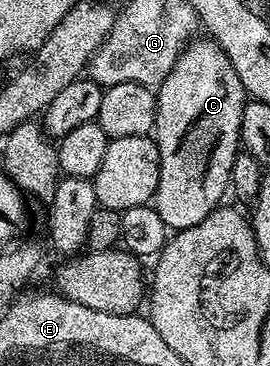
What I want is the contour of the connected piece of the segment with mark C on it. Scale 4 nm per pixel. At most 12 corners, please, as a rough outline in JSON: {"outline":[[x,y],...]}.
{"outline":[[210,39],[157,86],[151,203],[196,226],[230,186],[243,84]]}

